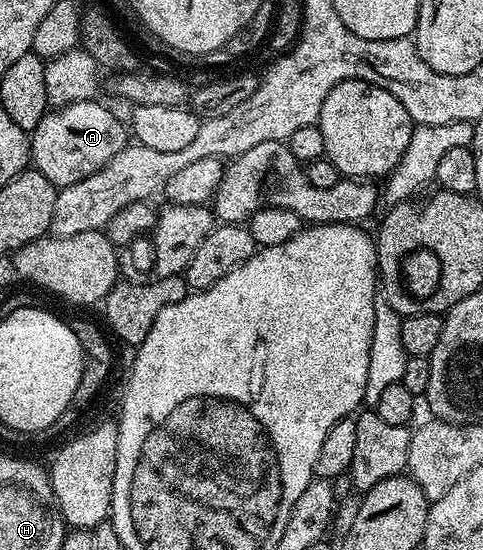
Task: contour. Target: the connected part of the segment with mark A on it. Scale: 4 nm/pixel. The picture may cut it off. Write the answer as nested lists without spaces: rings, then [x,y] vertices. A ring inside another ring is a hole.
[[[81,101],[80,103],[70,103],[64,107],[56,107],[48,110],[46,115],[41,117],[35,131],[29,135],[29,159],[34,170],[40,171],[55,188],[68,187],[101,169],[112,157],[128,146],[129,131],[123,123],[107,107],[102,107],[99,101]]]

